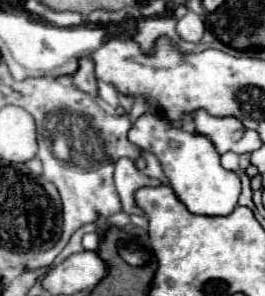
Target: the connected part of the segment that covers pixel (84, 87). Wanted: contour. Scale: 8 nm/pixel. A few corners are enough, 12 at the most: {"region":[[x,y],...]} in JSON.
{"region":[[79,59],[79,69],[71,75],[77,89],[97,95],[93,63]]}

